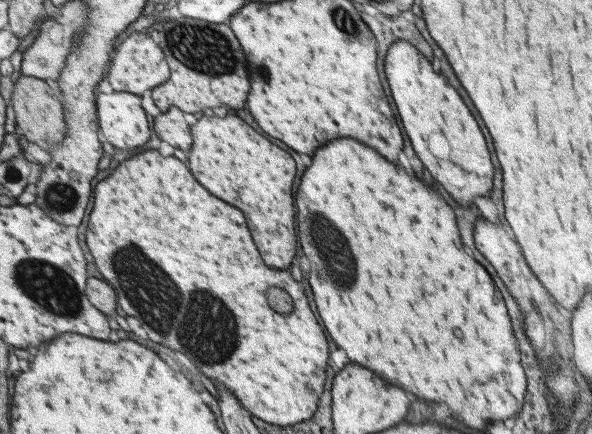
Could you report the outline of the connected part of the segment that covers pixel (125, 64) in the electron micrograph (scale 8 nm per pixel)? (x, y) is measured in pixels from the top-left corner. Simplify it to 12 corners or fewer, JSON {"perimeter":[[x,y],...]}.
{"perimeter":[[144,31],[116,48],[107,80],[144,95],[172,69],[165,50]]}

